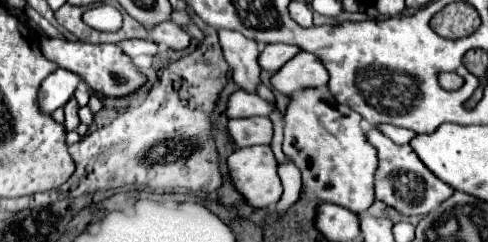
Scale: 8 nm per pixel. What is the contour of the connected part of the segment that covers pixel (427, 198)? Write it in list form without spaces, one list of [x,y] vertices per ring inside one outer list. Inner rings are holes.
[[[370,127],[366,129],[366,139],[378,151],[378,169],[374,173],[374,197],[404,215],[428,215],[430,211],[438,209],[442,201],[446,201],[454,189],[440,181],[414,153],[410,145],[396,145],[390,141],[380,129]]]

